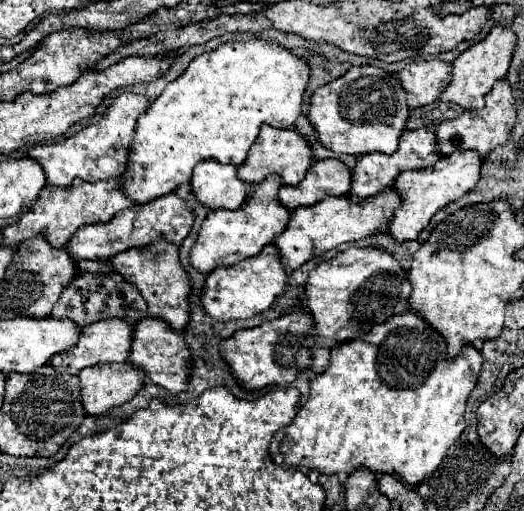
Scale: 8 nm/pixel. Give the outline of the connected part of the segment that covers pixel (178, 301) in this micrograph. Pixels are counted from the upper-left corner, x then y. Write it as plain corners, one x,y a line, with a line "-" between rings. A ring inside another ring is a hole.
159,240
157,244
147,244
145,248
131,248
129,252
121,252
121,256
113,256
107,262
79,260
79,272
109,272
117,270
125,276
127,282
135,284
143,294
149,316
165,320
173,330
183,330
189,324
189,296
191,296
191,278
179,262
179,246
169,244
167,240

